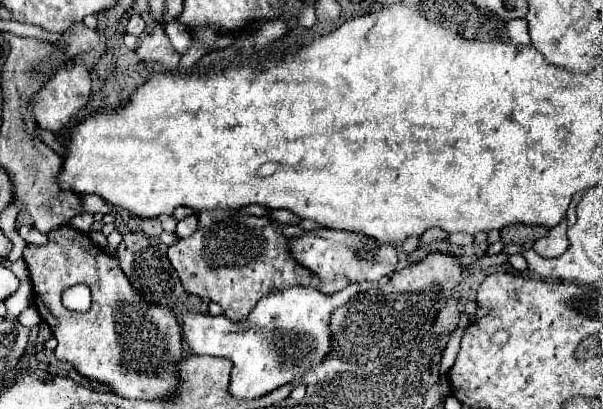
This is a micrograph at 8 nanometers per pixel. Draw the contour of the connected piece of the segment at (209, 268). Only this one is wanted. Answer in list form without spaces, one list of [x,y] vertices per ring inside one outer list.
[[[203,210],[199,212],[199,228],[187,238],[179,238],[169,246],[167,258],[179,274],[179,280],[187,294],[209,298],[223,308],[223,314],[231,322],[243,322],[255,308],[261,296],[289,288],[311,286],[323,294],[335,294],[343,290],[349,280],[335,278],[331,282],[321,280],[317,274],[297,264],[291,254],[291,238],[283,234],[283,224],[269,216],[249,216],[239,210]]]

